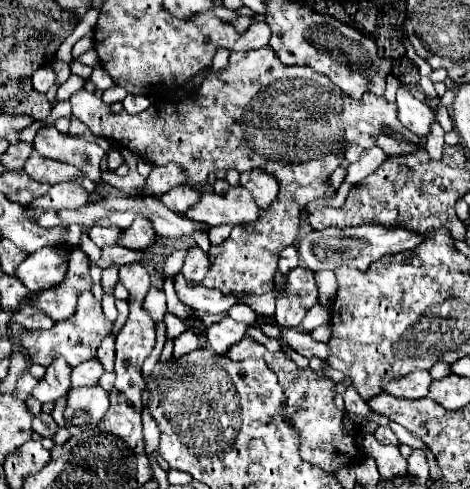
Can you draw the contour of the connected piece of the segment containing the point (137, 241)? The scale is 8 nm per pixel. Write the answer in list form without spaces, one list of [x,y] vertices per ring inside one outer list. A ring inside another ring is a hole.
[[[136,216],[134,224],[130,228],[124,230],[124,234],[120,236],[120,244],[134,248],[134,250],[144,250],[152,244],[156,244],[158,236],[152,232],[152,224],[148,224],[148,220],[144,220],[142,216]]]

